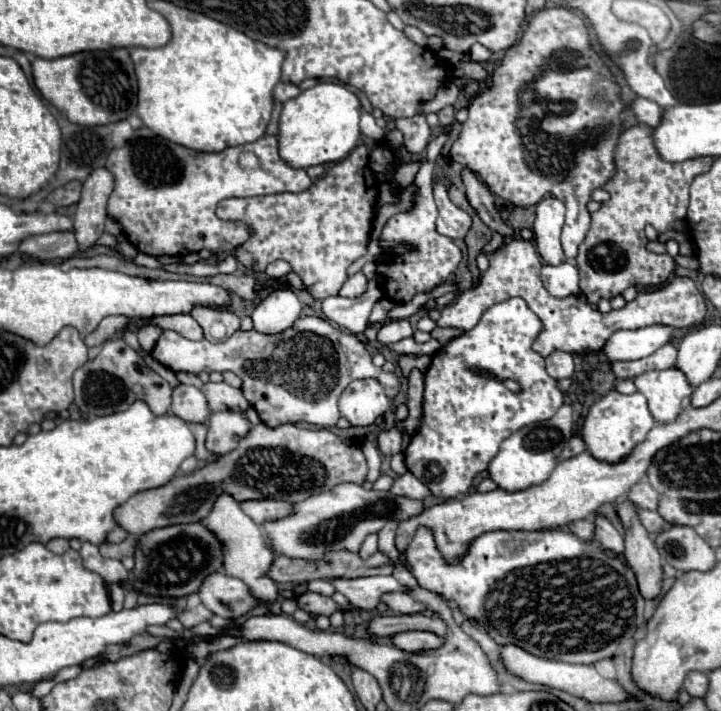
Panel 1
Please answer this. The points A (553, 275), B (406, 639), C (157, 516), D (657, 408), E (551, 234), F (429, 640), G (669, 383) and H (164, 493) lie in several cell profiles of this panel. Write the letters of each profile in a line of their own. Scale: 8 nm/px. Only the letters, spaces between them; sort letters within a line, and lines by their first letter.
A
B F
C H
D G
E

